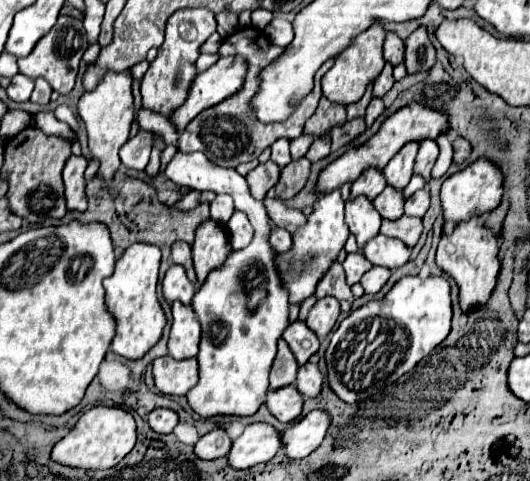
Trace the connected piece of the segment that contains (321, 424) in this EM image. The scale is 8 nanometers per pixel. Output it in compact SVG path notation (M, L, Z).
M323 410L309 412L303 420L295 422L289 430L281 434L281 450L291 460L301 460L309 456L325 438L329 428L329 416Z

